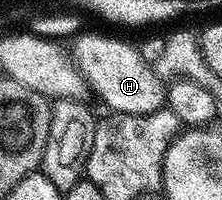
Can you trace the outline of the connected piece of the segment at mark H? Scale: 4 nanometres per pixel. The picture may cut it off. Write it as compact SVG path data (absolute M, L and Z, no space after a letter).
M98 32L75 35L72 63L81 73L87 89L95 92L110 112L148 114L157 112L166 102L163 77L157 76L153 67L143 58L141 51L114 36L101 36Z

